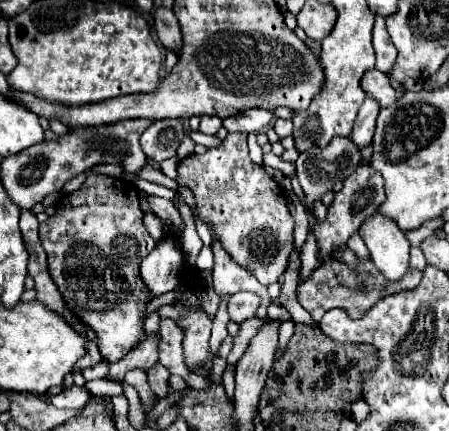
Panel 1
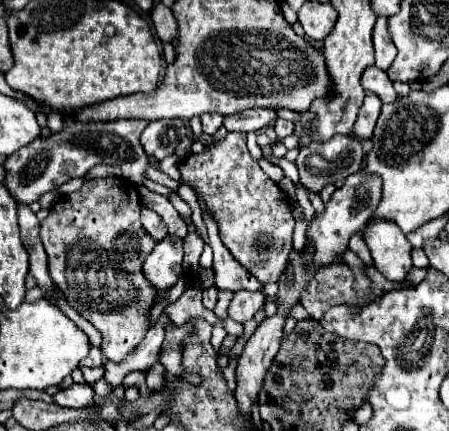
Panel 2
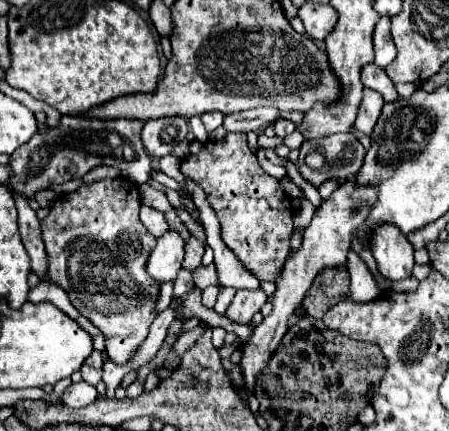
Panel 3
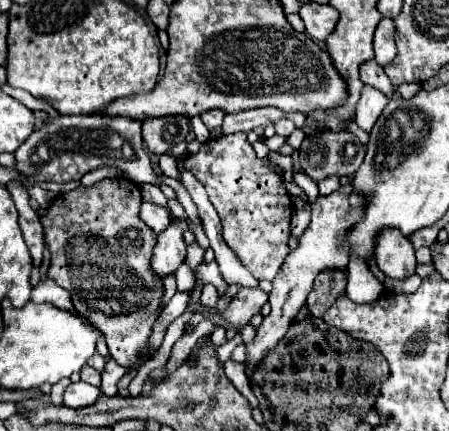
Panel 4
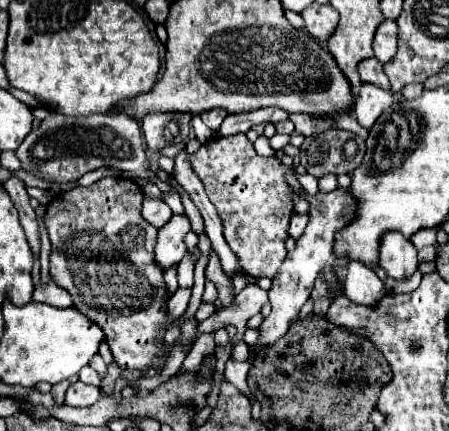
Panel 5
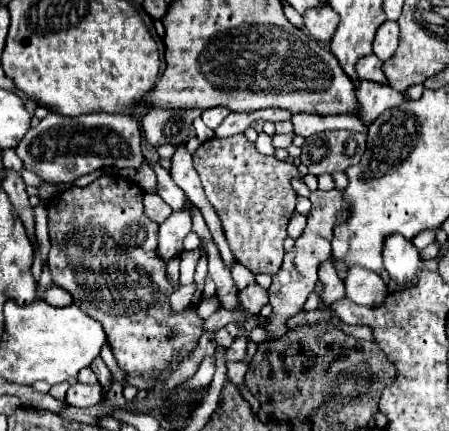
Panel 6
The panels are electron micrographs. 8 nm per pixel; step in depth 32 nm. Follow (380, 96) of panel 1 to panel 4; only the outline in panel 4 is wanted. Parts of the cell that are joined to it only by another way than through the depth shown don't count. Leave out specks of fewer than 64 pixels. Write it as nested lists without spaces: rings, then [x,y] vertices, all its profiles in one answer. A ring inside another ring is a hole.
[[[370,60],[368,64],[362,64],[360,66],[360,80],[376,90],[380,90],[382,94],[386,94],[388,98],[394,98],[396,96],[396,90],[392,86],[392,82],[388,80],[384,68],[380,68],[374,60]]]

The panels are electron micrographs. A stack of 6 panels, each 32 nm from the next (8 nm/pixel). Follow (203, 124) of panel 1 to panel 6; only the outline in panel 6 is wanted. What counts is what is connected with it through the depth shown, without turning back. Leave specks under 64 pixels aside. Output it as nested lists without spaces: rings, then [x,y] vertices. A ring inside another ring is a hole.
[[[210,108],[208,112],[202,112],[202,120],[208,128],[216,130],[220,126],[220,122],[228,116],[228,110],[226,108]]]

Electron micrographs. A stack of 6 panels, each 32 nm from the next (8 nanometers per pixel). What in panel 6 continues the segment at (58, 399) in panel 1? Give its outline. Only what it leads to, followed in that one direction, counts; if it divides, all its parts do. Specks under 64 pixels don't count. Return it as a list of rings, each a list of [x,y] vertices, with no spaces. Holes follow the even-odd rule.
[[[72,384],[66,392],[66,402],[70,406],[78,406],[78,408],[88,408],[92,404],[98,404],[102,400],[102,394],[104,390],[100,388],[100,384],[94,384],[94,386],[88,386],[88,384]]]

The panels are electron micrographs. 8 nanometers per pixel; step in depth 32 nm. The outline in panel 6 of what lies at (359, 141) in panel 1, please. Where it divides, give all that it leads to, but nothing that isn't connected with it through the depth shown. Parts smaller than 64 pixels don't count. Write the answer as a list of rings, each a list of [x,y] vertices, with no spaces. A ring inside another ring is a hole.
[[[360,80],[356,96],[358,96],[356,116],[362,120],[364,126],[370,126],[384,110],[404,100],[404,94],[396,92],[394,88],[384,84],[372,84],[368,80]]]

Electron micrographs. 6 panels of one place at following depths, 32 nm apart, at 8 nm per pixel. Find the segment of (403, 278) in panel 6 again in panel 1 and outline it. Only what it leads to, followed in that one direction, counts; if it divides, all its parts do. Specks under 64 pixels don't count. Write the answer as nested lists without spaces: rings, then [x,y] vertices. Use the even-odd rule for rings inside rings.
[[[374,212],[362,222],[358,234],[366,242],[372,262],[386,280],[400,280],[406,274],[410,242],[390,218]]]

